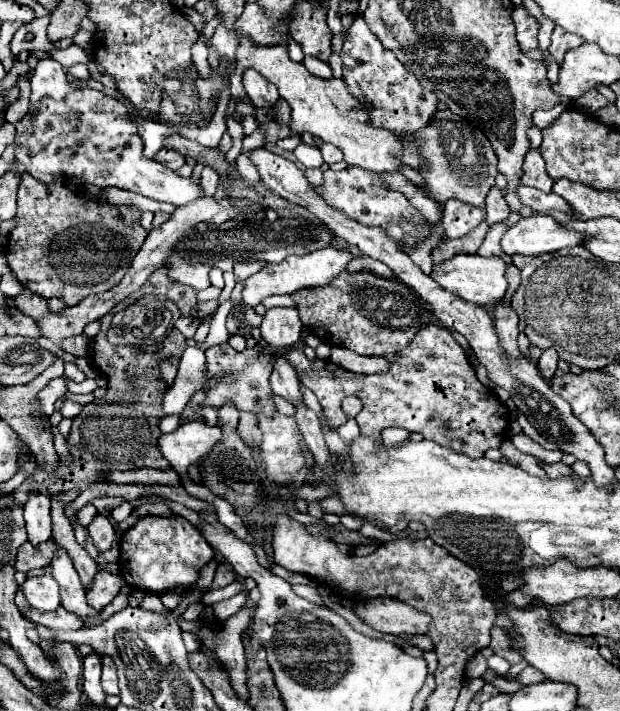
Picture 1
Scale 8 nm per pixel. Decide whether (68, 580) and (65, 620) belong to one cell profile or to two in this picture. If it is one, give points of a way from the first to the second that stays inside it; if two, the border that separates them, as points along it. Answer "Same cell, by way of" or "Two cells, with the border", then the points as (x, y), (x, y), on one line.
Two cells, with the border (61, 606), (64, 606), (68, 611), (75, 613), (76, 615), (78, 615), (78, 617), (83, 617), (87, 622)

